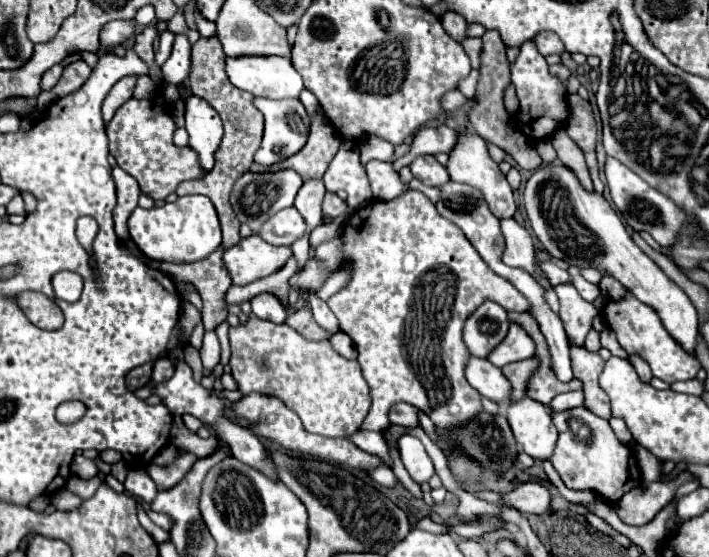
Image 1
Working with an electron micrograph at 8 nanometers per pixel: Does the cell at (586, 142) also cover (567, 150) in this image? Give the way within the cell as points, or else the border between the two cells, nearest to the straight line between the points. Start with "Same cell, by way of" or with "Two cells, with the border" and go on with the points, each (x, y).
Two cells, with the border (565, 127), (568, 136), (584, 153), (594, 190)

